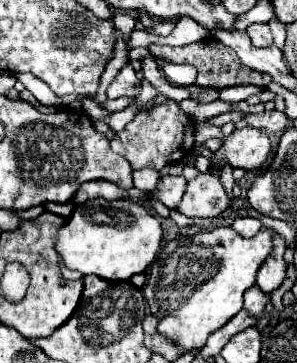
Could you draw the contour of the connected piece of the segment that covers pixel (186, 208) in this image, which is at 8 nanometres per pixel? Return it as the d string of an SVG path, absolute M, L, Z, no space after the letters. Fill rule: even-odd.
M205 173L187 181L185 195L181 203L175 207L175 211L187 217L205 219L205 217L217 217L229 207L231 201L225 195L219 177L213 173Z

